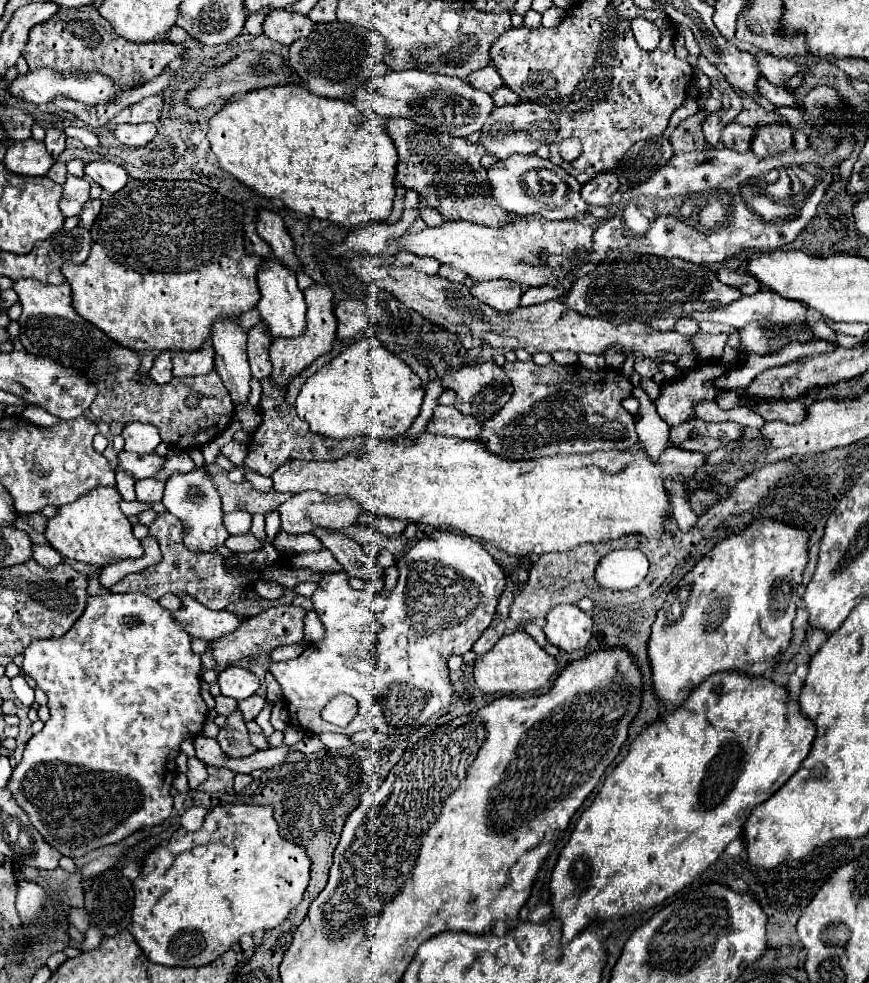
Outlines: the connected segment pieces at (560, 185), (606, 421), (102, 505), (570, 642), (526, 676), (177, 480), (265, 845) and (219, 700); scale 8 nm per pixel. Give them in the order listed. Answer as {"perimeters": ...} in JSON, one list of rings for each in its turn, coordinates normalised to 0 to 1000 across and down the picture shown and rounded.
{"perimeters":[[[[587,158],[582,164],[568,166],[562,172],[562,184],[568,190],[571,207],[591,219],[624,219],[628,223],[661,223],[663,219],[677,213],[677,209],[667,200],[670,188],[654,174],[638,168],[633,162],[624,162],[619,158]]],[[[591,367],[580,371],[580,379],[591,392],[587,408],[557,430],[552,449],[578,463],[580,467],[619,467],[626,463],[642,461],[684,461],[688,457],[727,457],[734,451],[730,438],[730,424],[718,416],[716,408],[727,404],[727,390],[713,377],[677,377],[670,371],[642,371],[633,367],[631,371],[617,371],[612,367]]],[[[110,495],[108,499],[104,499],[104,504],[97,504],[85,512],[71,514],[67,522],[55,530],[51,546],[71,567],[113,577],[150,567],[163,567],[163,552],[154,546],[152,532],[138,520],[138,510],[140,504],[133,495]]],[[[644,615],[628,626],[626,644],[635,656],[651,664],[674,660],[681,648],[681,630],[663,615]]],[[[594,640],[587,646],[568,656],[566,662],[550,668],[545,674],[545,693],[557,705],[578,705],[578,707],[605,707],[624,701],[631,691],[638,687],[642,674],[631,666],[605,642]]],[[[219,479],[198,483],[189,497],[189,516],[209,528],[212,532],[212,554],[221,563],[244,563],[249,556],[255,556],[262,540],[255,532],[255,512],[242,483],[237,479]]],[[[249,819],[246,823],[239,825],[232,841],[228,845],[214,845],[212,841],[207,841],[196,852],[192,860],[183,860],[177,862],[163,880],[163,886],[159,890],[159,894],[154,894],[154,925],[152,925],[152,951],[157,955],[157,959],[161,961],[161,965],[166,967],[166,972],[173,978],[180,978],[184,982],[193,982],[193,984],[230,984],[230,982],[239,982],[242,978],[246,978],[249,974],[253,974],[255,969],[260,969],[278,951],[290,951],[295,947],[308,947],[320,943],[331,929],[348,917],[348,910],[354,902],[357,896],[357,872],[352,870],[350,862],[338,860],[338,858],[329,858],[329,854],[320,847],[320,837],[315,833],[315,823],[313,821],[299,821],[299,819]]],[[[251,707],[246,711],[249,711],[249,723],[253,727],[260,727],[262,729],[265,725],[269,725],[274,721],[274,713],[272,711],[265,711],[265,709],[258,709],[258,707]]]]}

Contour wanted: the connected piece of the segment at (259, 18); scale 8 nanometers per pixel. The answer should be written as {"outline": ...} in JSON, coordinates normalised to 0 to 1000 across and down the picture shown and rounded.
{"outline":[[[304,7],[304,9],[299,9],[299,11],[295,11],[295,13],[288,13],[285,15],[285,19],[283,19],[283,30],[285,30],[285,34],[290,34],[290,36],[301,36],[301,21],[304,21],[304,17],[311,13],[311,9],[308,7]]]}

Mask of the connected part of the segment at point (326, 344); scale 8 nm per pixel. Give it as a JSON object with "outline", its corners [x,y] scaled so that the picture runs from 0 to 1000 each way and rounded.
{"outline":[[[359,290],[350,296],[352,310],[354,310],[354,335],[352,341],[345,341],[343,345],[315,345],[311,351],[311,367],[313,367],[313,379],[311,386],[315,394],[329,396],[331,390],[345,381],[350,375],[354,375],[366,363],[380,359],[382,349],[387,347],[387,322],[382,312],[382,296],[375,290]]]}

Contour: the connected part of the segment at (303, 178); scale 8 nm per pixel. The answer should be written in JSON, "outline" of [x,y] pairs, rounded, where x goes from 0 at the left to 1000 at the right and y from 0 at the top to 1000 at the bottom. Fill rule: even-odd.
{"outline":[[[318,86],[285,93],[267,101],[244,121],[239,143],[253,170],[278,188],[308,202],[322,202],[331,213],[354,221],[375,223],[394,231],[444,225],[453,202],[453,176],[458,156],[435,121],[423,121],[403,103],[354,95],[345,86]]]}

